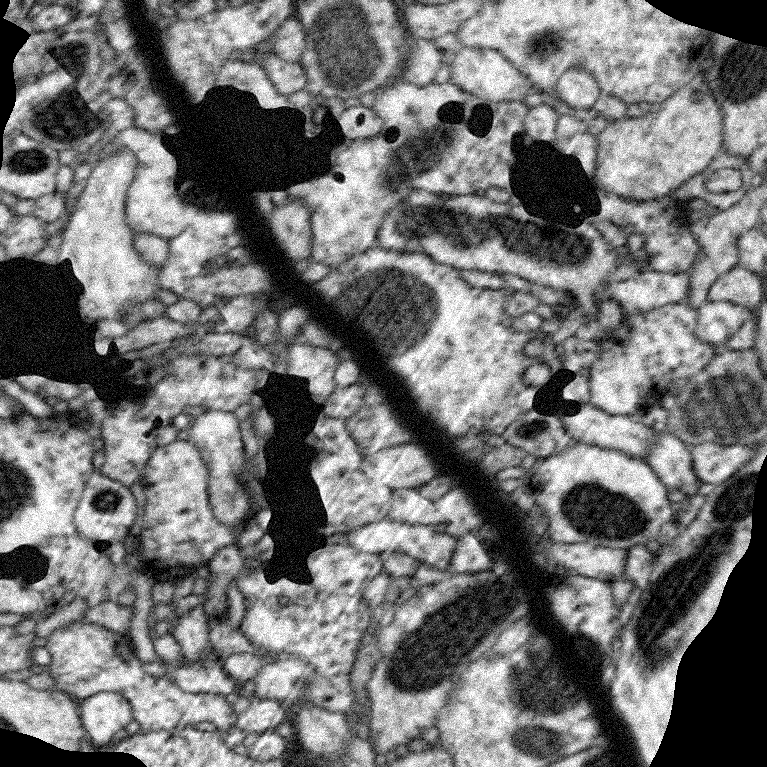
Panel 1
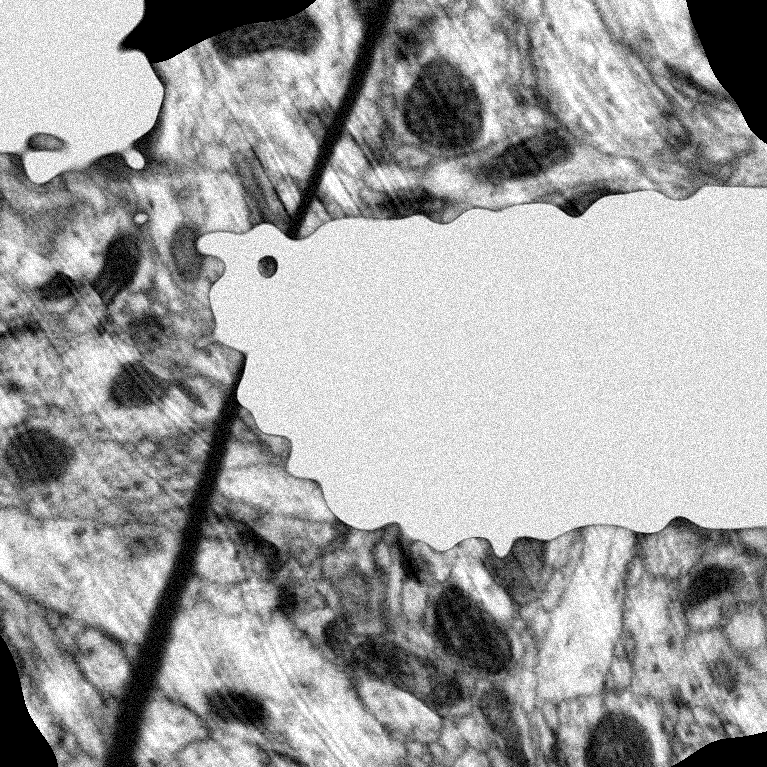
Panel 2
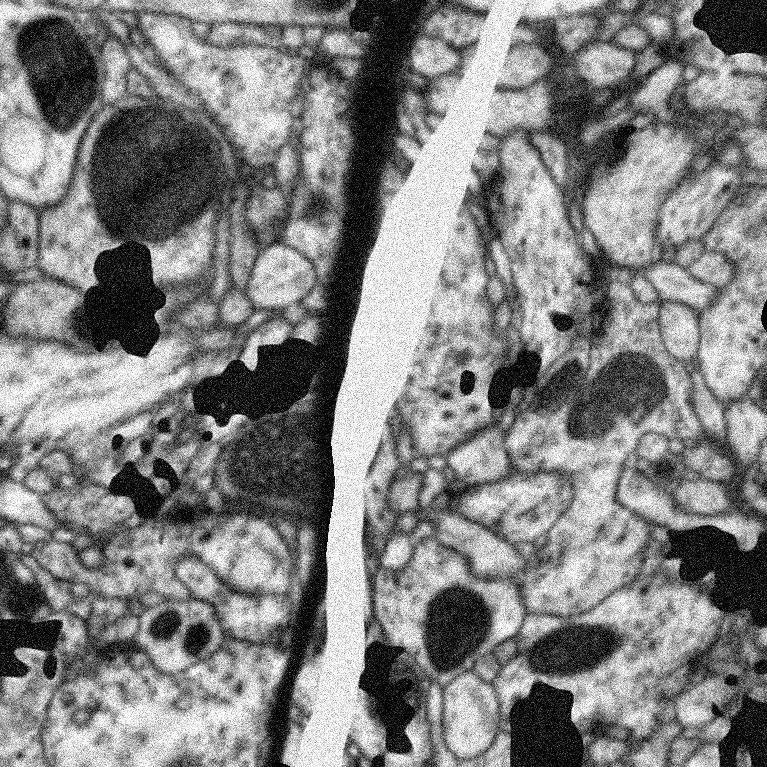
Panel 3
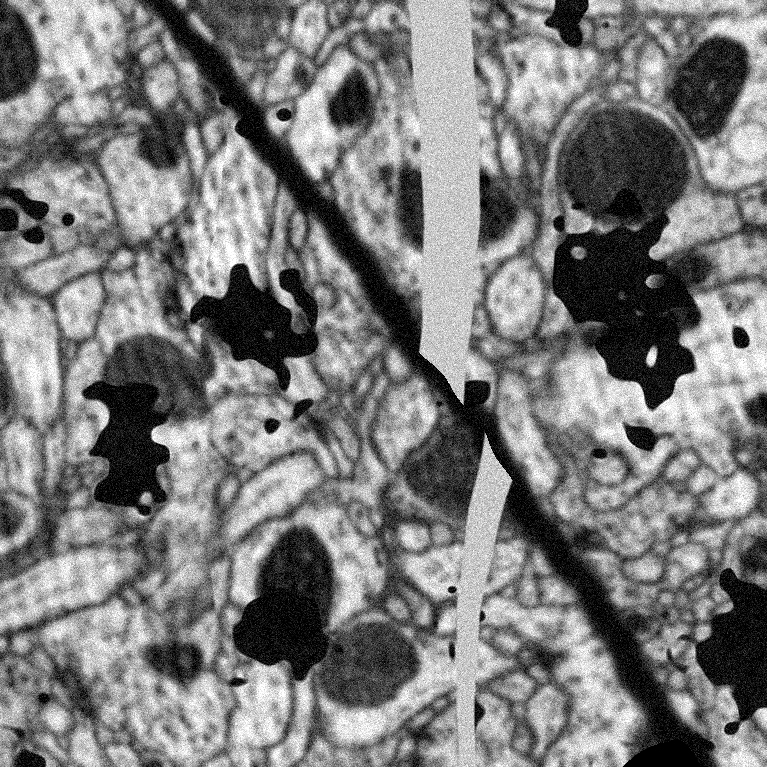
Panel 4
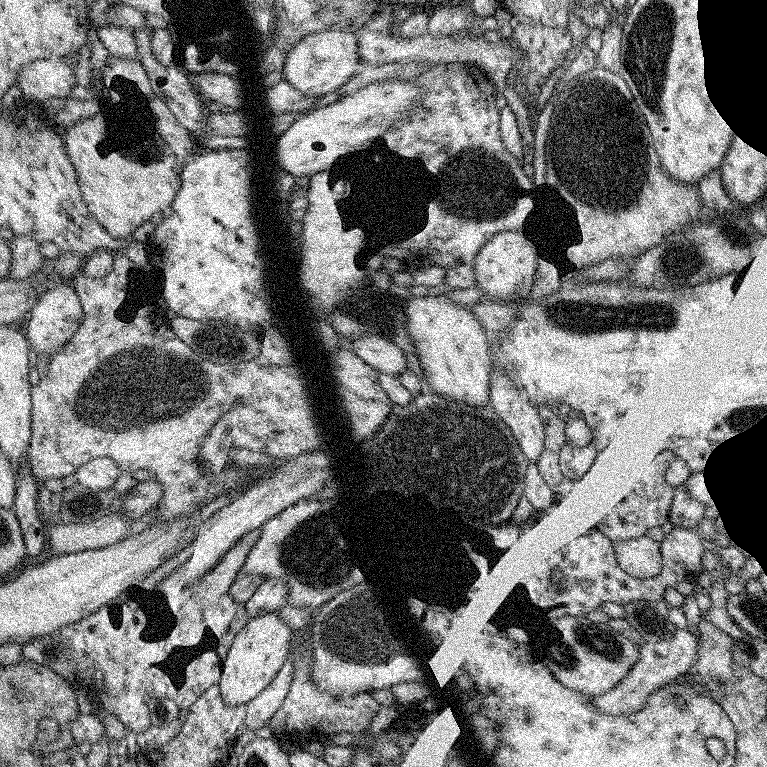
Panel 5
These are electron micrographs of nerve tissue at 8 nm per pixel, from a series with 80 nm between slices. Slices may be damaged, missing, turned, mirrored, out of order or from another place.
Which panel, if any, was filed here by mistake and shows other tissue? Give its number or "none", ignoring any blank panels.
2

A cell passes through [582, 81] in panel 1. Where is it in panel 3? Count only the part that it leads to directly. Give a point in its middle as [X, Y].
[711, 269]

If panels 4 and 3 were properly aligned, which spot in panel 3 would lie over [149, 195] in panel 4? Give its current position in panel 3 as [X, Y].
[617, 210]

